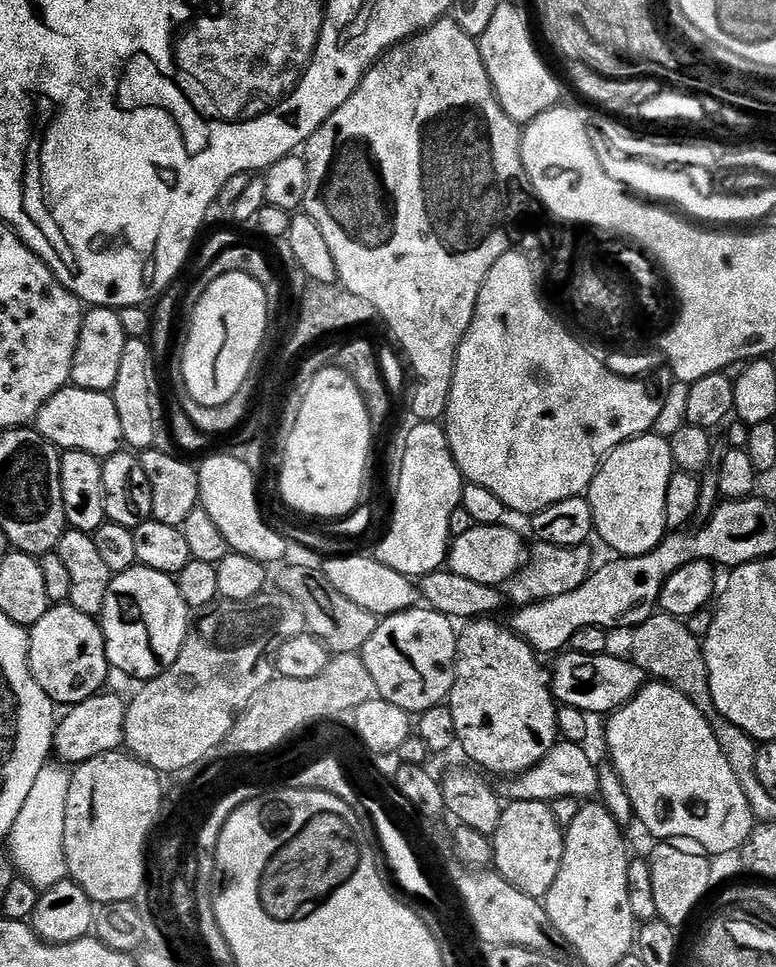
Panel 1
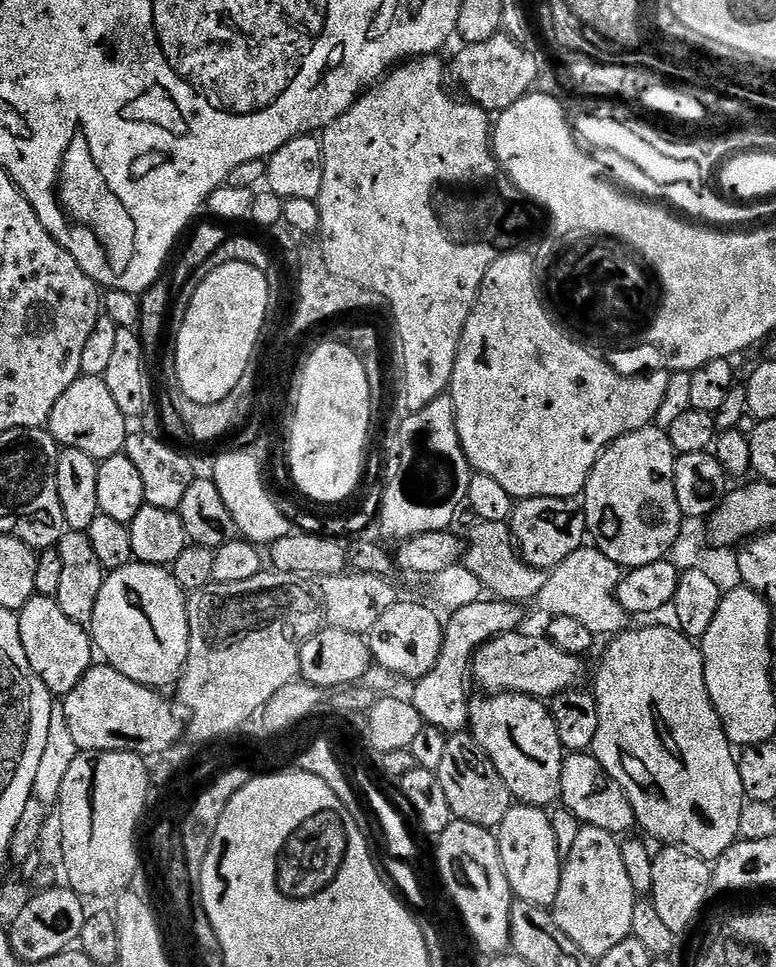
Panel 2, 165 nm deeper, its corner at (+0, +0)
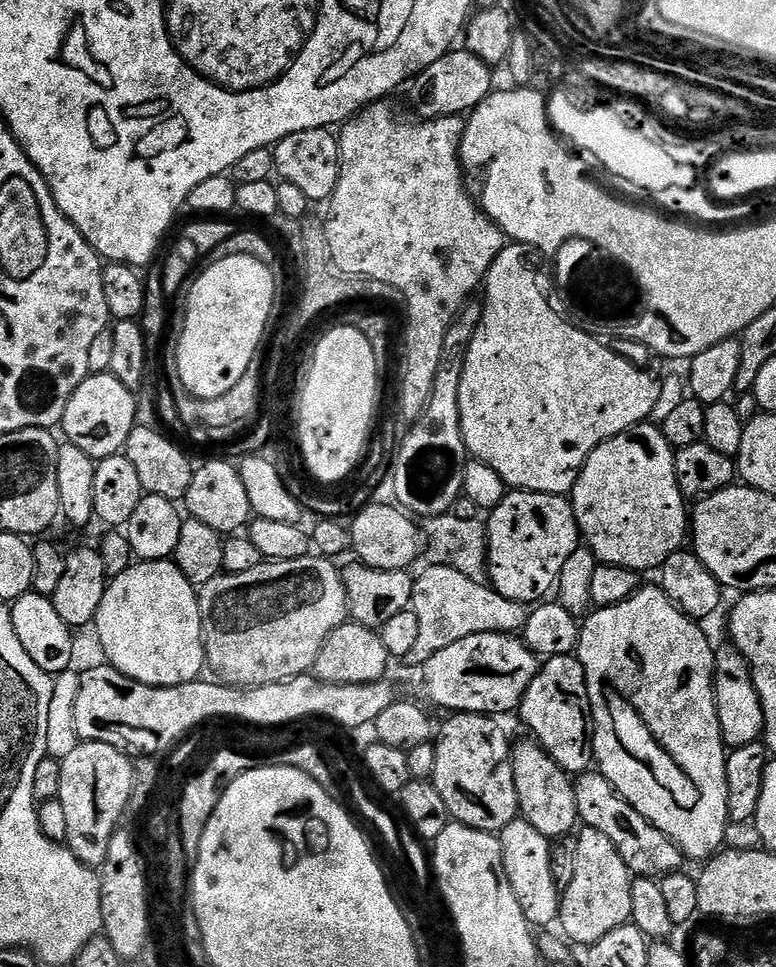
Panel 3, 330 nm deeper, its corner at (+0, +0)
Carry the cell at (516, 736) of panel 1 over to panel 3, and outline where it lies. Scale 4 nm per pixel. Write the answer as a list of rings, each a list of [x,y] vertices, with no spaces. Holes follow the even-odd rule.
[[[527,739],[521,744],[512,744],[514,786],[520,799],[520,816],[530,822],[530,826],[534,826],[538,834],[549,838],[567,836],[578,824],[573,777],[564,772],[562,766],[558,766],[558,762],[554,762],[552,755],[541,744],[537,744],[535,739]]]

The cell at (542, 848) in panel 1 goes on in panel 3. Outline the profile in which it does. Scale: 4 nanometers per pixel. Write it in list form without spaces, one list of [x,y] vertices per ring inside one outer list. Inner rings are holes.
[[[522,818],[510,822],[510,826],[503,828],[498,835],[506,878],[514,890],[514,898],[518,898],[518,906],[522,906],[522,914],[526,914],[526,922],[536,930],[551,929],[548,927],[551,924],[553,927],[560,918],[562,891],[555,885],[550,870],[552,844],[549,837],[538,834],[538,830]]]

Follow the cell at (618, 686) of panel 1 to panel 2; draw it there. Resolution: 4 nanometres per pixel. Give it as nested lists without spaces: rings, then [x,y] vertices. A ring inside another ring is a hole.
[[[524,630],[495,636],[479,648],[472,657],[470,676],[488,694],[517,692],[520,696],[535,696],[550,700],[556,694],[579,689],[586,676],[585,661],[558,649],[547,635],[527,636]]]

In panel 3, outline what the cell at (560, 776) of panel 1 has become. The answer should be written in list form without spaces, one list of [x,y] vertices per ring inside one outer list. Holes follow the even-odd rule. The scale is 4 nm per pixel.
[[[599,770],[579,773],[574,783],[574,802],[579,823],[606,834],[606,838],[614,842],[618,854],[622,854],[622,862],[626,862],[633,877],[659,878],[681,871],[683,864],[680,863],[685,863],[686,857],[680,847],[670,842],[670,838],[666,838],[666,834],[662,834],[662,830],[654,827],[649,820],[642,818],[642,814],[638,814],[638,810],[634,810],[626,798],[619,796]]]

